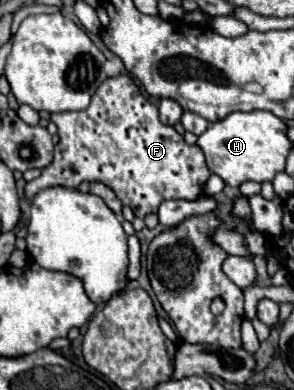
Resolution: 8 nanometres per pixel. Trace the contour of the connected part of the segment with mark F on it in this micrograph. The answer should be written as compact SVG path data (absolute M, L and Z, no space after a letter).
M128 75L108 77L92 95L90 107L78 113L56 113L50 117L58 125L58 145L54 149L54 161L42 169L40 177L30 181L24 187L26 201L48 187L68 187L76 189L82 181L100 181L110 187L122 205L128 205L136 217L144 219L148 213L156 213L162 201L168 199L186 199L192 201L202 195L204 185L210 177L210 171L204 161L204 153L198 145L188 145L184 137L160 121L158 107L152 105L138 89L138 85Z

